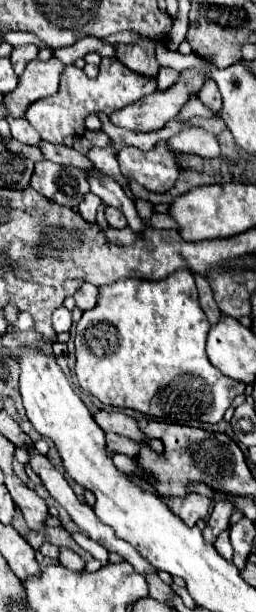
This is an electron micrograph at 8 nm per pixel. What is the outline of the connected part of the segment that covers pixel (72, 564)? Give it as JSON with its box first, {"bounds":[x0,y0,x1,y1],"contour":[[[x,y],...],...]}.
{"bounds":[59,549,85,571],"contour":[[[61,549],[59,563],[67,565],[67,569],[71,569],[71,571],[83,571],[85,569],[85,561],[71,549]]]}

